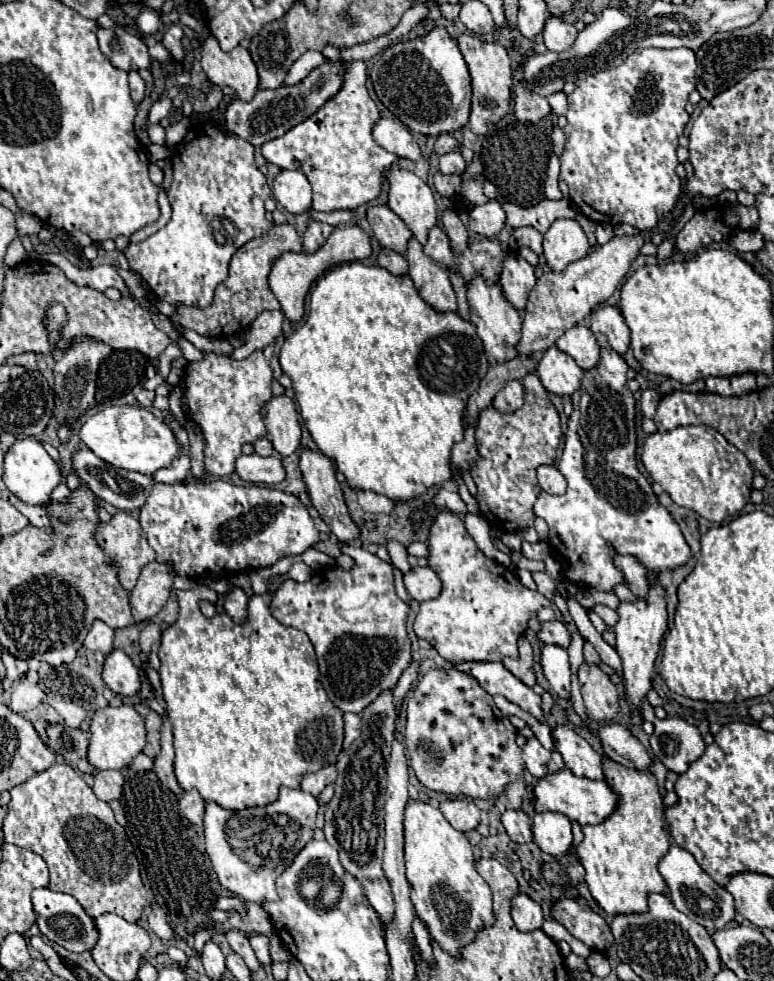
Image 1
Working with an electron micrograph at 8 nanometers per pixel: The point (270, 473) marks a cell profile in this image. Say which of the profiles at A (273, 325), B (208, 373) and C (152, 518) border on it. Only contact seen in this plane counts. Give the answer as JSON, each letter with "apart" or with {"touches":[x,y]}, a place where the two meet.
{"A":"apart","B":{"touches":[236,460]},"C":{"touches":[265,485]}}

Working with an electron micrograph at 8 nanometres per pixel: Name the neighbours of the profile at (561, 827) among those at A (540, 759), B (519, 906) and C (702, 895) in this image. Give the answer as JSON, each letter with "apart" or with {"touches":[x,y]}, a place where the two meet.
{"A":"apart","B":"apart","C":"apart"}

